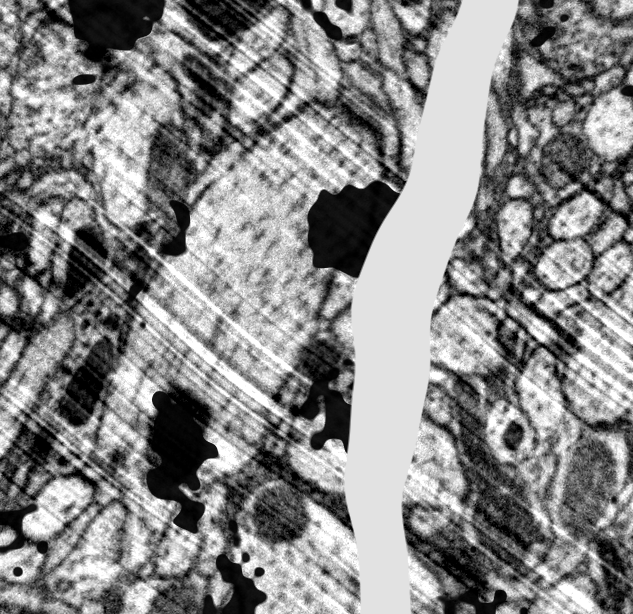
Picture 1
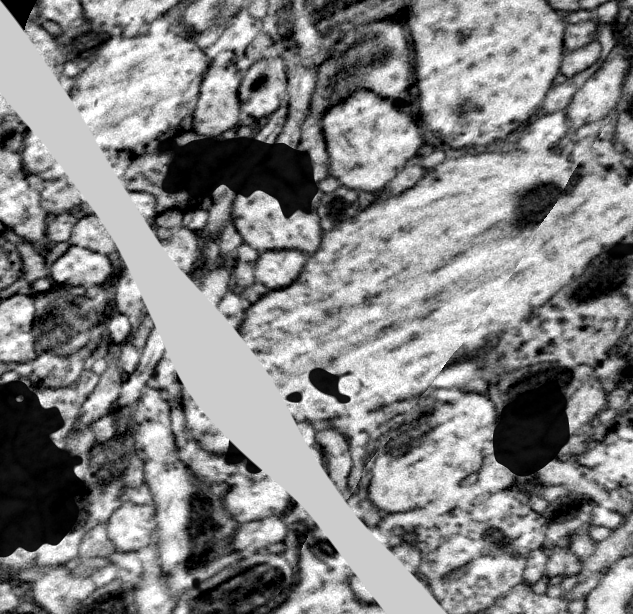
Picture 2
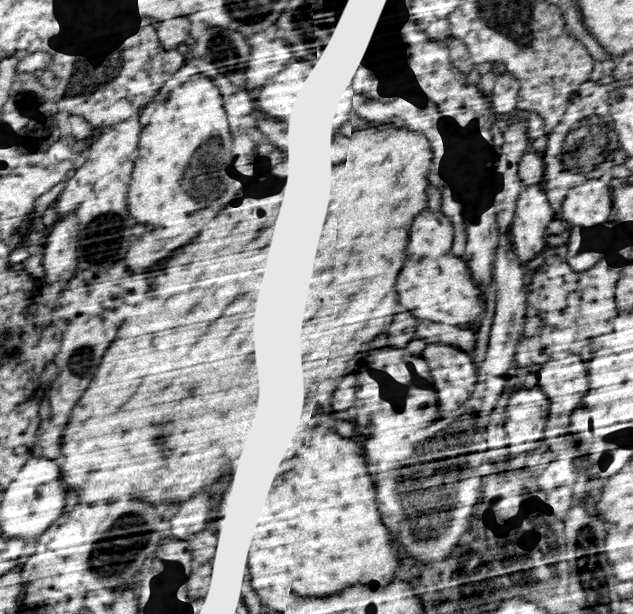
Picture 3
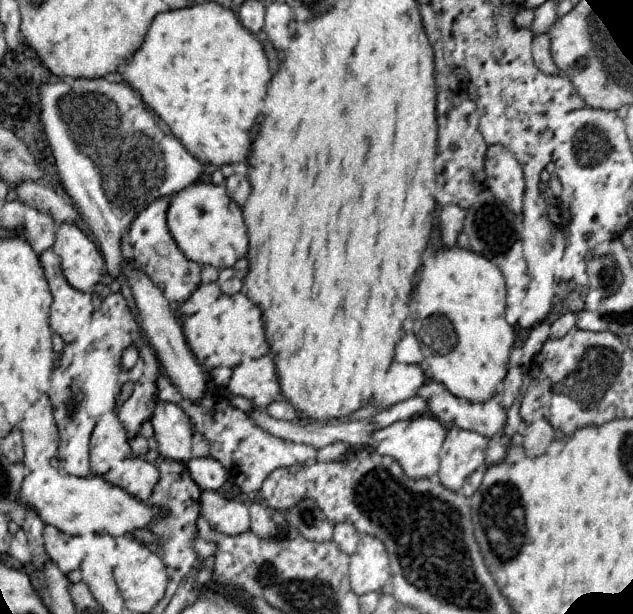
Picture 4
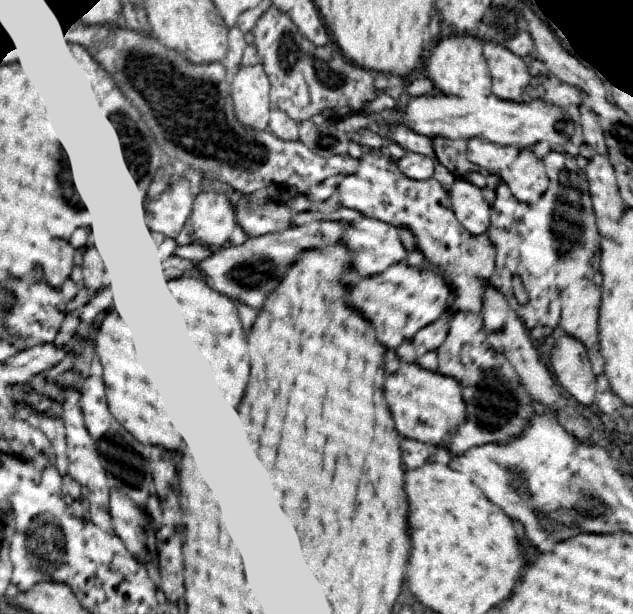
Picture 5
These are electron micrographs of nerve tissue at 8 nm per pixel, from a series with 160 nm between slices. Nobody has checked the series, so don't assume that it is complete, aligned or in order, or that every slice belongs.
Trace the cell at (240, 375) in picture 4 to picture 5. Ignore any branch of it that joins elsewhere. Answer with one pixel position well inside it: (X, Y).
(376, 246)

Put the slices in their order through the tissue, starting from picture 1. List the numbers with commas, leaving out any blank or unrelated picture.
1, 2, 3, 4, 5

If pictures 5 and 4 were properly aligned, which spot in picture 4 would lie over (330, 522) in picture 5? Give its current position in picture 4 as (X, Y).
(340, 119)

